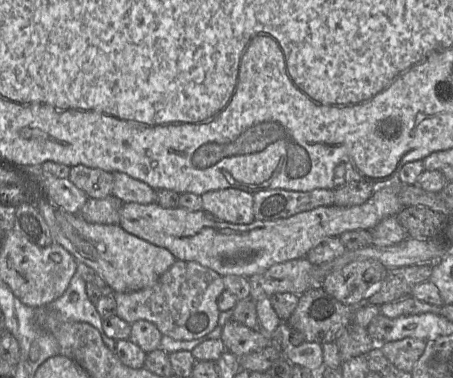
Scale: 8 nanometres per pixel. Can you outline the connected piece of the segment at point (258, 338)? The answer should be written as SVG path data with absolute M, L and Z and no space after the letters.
M232 318L223 326L220 338L226 350L238 358L261 350L270 343L270 335L261 329L248 328Z

